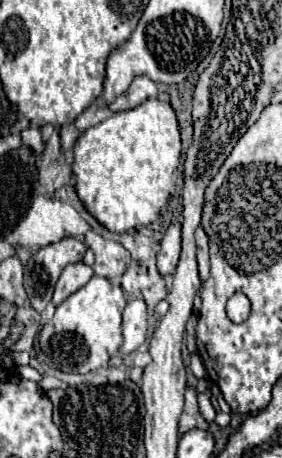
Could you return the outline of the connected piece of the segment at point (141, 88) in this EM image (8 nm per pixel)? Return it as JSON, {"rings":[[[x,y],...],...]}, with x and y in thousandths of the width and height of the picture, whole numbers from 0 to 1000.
{"rings":[[[489,166],[489,170],[475,170],[475,179],[461,183],[454,205],[418,210],[418,218],[390,227],[390,236],[397,236],[404,245],[418,245],[418,240],[454,240],[454,236],[489,231],[489,227],[511,223],[518,214],[546,214],[553,205],[560,205],[560,183],[553,183],[546,175],[532,175],[532,170],[518,170],[518,166]]]}

